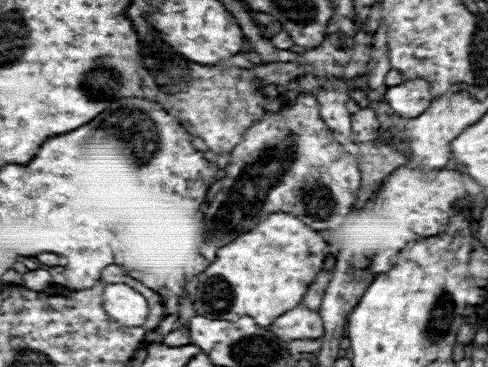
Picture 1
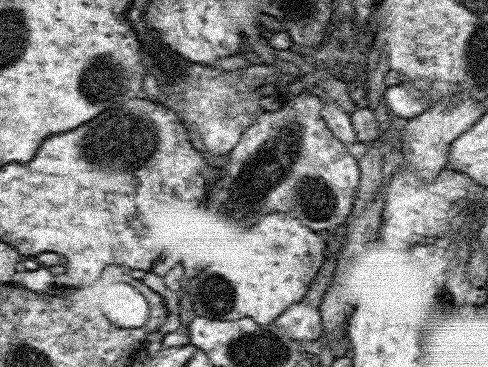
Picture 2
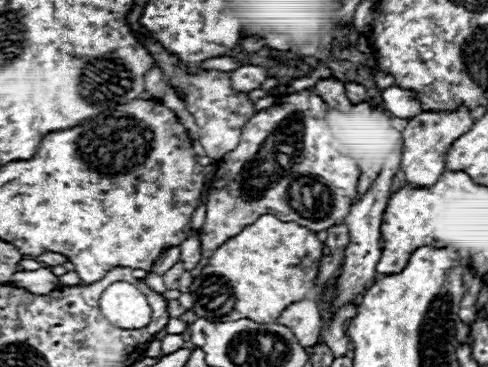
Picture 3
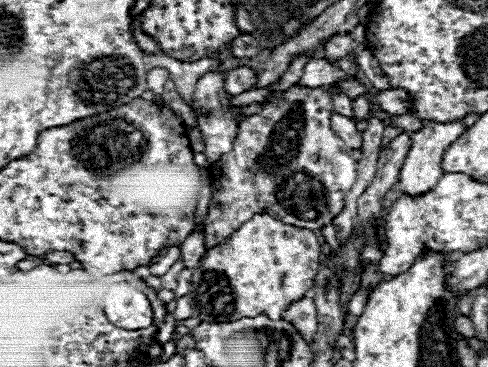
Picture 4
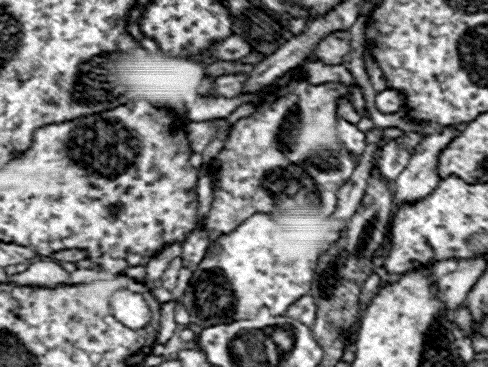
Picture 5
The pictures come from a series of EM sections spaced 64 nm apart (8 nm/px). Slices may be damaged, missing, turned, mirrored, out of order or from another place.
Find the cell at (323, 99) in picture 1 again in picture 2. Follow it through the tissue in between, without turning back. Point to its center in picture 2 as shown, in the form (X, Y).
(337, 119)

